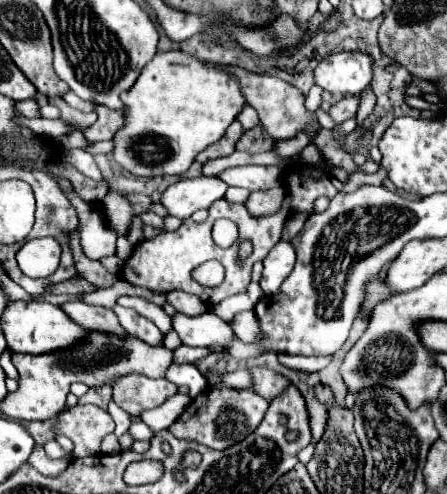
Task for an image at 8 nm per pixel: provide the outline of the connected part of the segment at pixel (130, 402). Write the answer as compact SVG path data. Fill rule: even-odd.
M141 374L123 376L113 382L113 402L129 414L141 414L143 410L157 408L175 392L177 386L165 378L153 380Z

